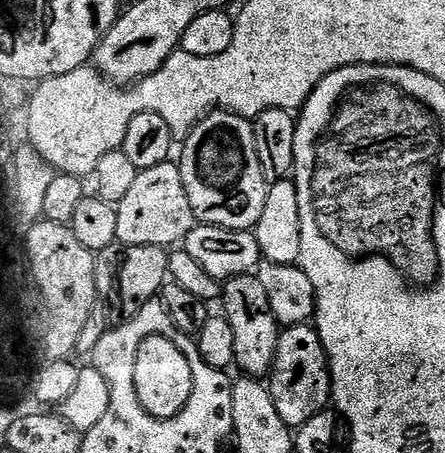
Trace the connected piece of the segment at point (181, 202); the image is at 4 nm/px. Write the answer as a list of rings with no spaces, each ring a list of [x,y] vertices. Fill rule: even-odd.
[[[172,161],[154,165],[154,169],[141,171],[130,193],[122,197],[116,212],[118,213],[116,242],[126,245],[158,245],[172,249],[183,244],[184,238],[198,223],[196,214],[190,209],[190,197],[186,197],[186,185],[182,185],[182,173],[179,166]]]

